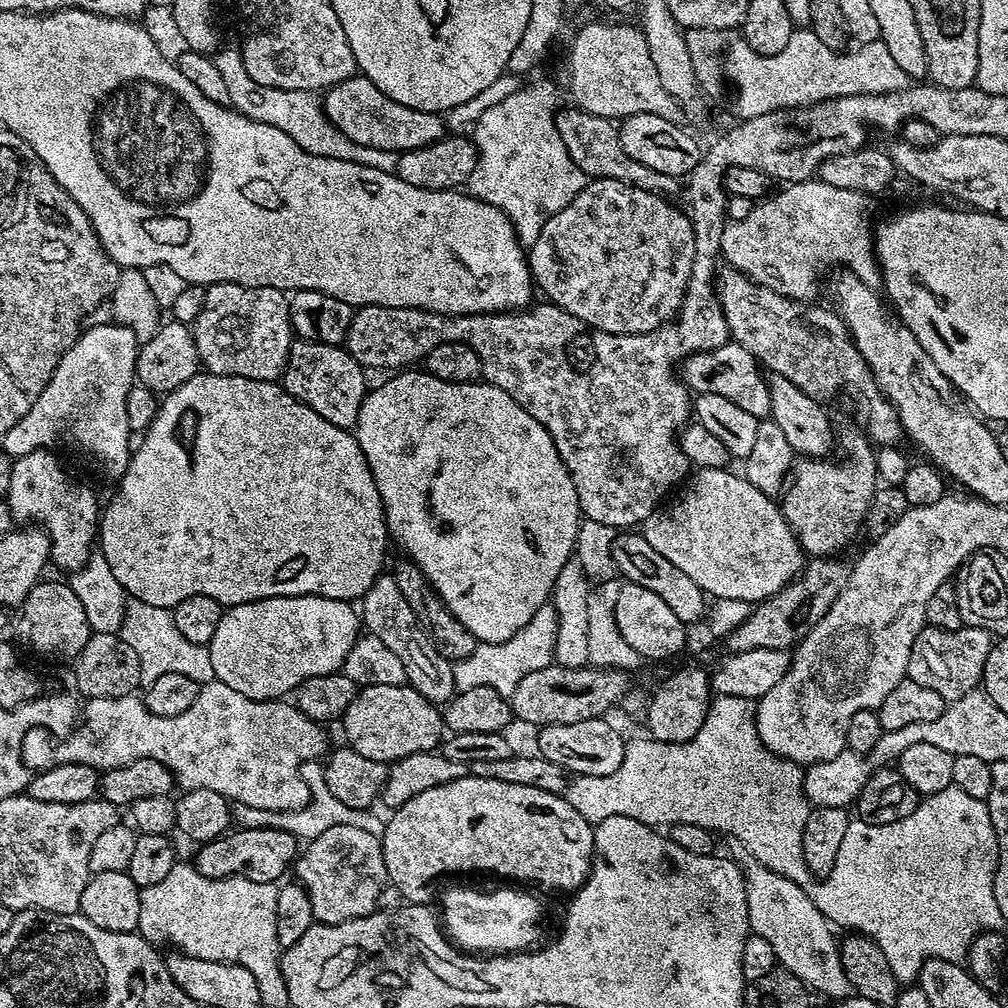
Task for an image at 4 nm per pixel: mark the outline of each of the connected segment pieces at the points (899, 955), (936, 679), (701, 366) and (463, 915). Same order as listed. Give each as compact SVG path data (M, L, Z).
M953 786L946 790L938 790L938 794L933 796L923 797L914 810L914 814L910 814L898 822L867 824L862 819L853 819L846 830L846 838L842 838L842 846L836 855L834 870L830 870L828 877L821 883L824 885L821 886L820 892L811 893L811 898L814 906L818 906L818 910L822 910L824 917L837 929L848 928L844 930L867 936L873 944L877 944L882 950L882 954L886 954L886 962L890 962L890 970L894 970L894 978L899 980L901 985L908 986L919 977L925 960L938 957L943 960L963 961L973 947L972 939L979 932L979 936L987 933L999 933L1002 929L1000 927L1005 927L1006 921L1002 918L1002 910L998 910L998 898L994 898L994 874L999 860L996 835L994 826L990 822L990 810L987 803L978 798L970 798L970 794L966 794L966 790L958 790Z
M925 625L911 647L907 677L923 687L937 691L945 703L952 703L981 685L986 658L989 657L993 643L993 635L984 628L965 625L958 630L942 630L940 627Z
M729 342L714 350L695 352L682 362L682 379L689 389L696 394L719 394L730 398L730 402L742 406L742 410L764 418L771 413L768 397L768 381L762 371L762 365L742 345Z
M446 888L440 903L444 908L442 922L449 939L472 952L517 952L535 945L532 943L544 930L544 910L532 895L526 893L529 891L513 889L486 894L472 888Z

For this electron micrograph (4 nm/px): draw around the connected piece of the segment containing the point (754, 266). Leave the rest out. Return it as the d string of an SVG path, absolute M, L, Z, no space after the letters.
M819 178L798 180L784 187L788 188L782 189L777 196L772 194L761 199L745 219L725 226L720 247L723 259L731 267L750 277L755 284L761 284L775 292L783 292L801 302L817 299L816 283L819 282L824 268L831 264L845 264L848 267L845 269L857 276L862 283L879 285L882 273L874 247L874 220L872 224L869 197L854 190L838 190L838 186L830 186Z

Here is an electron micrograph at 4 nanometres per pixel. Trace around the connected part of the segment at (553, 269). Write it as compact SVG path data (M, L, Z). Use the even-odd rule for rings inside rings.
M589 179L584 185L584 189L570 202L570 206L558 210L558 214L554 214L554 218L550 218L550 222L546 222L546 226L542 226L542 234L538 234L538 242L534 242L527 249L528 269L532 271L535 287L539 291L541 288L548 295L545 297L551 303L557 304L559 308L570 314L574 314L574 318L586 322L591 328L597 328L603 332L633 336L662 327L663 324L668 323L679 313L684 301L684 291L690 282L690 272L694 266L694 230L692 229L692 223L688 221L687 211L680 209L679 212L672 203L671 199L661 196L658 192L647 192L641 188L630 186L626 182Z

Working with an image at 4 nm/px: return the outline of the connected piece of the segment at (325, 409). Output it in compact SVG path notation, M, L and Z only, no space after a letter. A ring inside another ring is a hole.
M296 338L292 341L288 364L284 368L282 387L291 396L310 406L310 410L322 414L326 422L352 430L356 427L358 410L366 395L364 376L365 369L348 353L347 347Z

